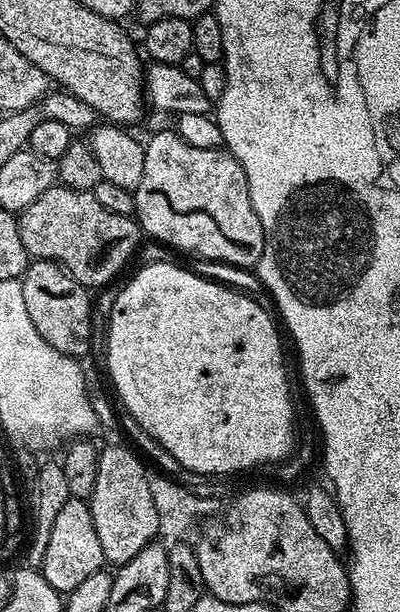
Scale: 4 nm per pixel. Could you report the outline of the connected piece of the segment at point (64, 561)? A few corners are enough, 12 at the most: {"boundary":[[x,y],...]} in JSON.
{"boundary":[[87,500],[52,521],[41,573],[59,593],[103,570]]}

